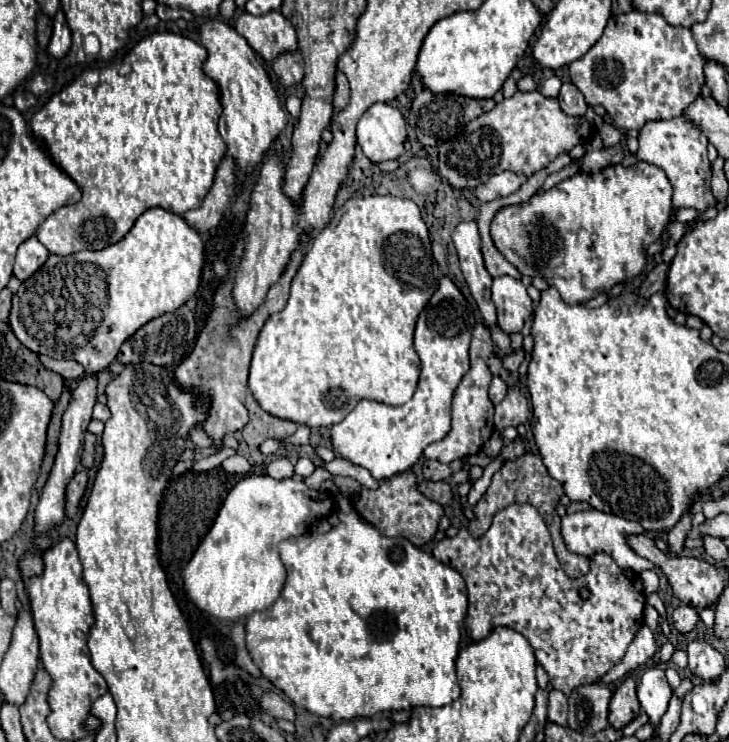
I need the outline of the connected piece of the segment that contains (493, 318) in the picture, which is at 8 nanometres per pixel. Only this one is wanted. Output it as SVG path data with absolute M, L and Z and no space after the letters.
M475 220L471 222L461 222L455 232L453 232L453 244L457 248L459 260L461 260L461 270L467 280L467 286L485 318L485 324L497 326L497 310L495 304L491 302L491 282L493 278L487 274L483 256L481 256L481 246L479 246L479 232Z

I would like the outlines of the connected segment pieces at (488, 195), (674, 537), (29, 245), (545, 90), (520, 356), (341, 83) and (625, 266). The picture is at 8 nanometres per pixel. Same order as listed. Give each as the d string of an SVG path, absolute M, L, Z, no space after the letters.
M501 172L491 176L485 184L477 186L475 194L481 202L491 202L501 196L509 196L521 188L521 184L527 182L525 174L515 174L515 172Z
M694 508L687 513L687 516L665 536L665 542L667 542L667 548L669 548L669 554L681 554L683 550L683 544L685 544L685 538L692 527L692 517L694 514Z
M33 236L29 240L25 240L19 250L17 250L17 258L15 258L15 268L13 274L17 280L27 280L31 278L31 274L35 274L35 270L39 270L45 260L47 260L49 252L47 248Z
M549 76L549 78L541 84L541 88L539 88L539 92L541 92L543 96L547 96L547 98L557 98L557 96L559 96L559 90L561 90L561 80L559 80L557 76Z
M521 350L513 356L503 356L501 359L503 367L510 372L516 372L525 358L525 350Z
M337 72L335 74L335 94L333 94L333 108L335 110L343 110L349 102L349 82L347 78Z
M649 162L629 168L615 164L597 174L577 172L525 204L499 210L491 222L491 238L521 274L541 274L573 306L645 268L645 248L669 224L671 196L667 174Z

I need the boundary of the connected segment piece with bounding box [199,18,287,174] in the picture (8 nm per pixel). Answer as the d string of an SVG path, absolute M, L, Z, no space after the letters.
M211 18L199 26L199 38L207 50L203 72L215 80L221 96L223 112L219 118L219 134L227 144L227 154L235 158L239 172L247 174L255 168L255 164L263 158L273 140L285 128L285 112L263 64L259 62L261 58L247 44L247 40L237 34L235 28L217 18Z

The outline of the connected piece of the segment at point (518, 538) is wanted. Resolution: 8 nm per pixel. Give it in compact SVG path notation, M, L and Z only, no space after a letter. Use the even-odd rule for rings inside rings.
M511 504L497 512L491 528L481 538L473 538L467 528L461 528L455 538L443 538L441 542L435 542L433 556L439 562L455 568L467 584L467 632L463 636L463 644L483 640L497 626L509 626L527 638L537 662L549 674L553 688L561 690L567 696L575 686L593 682L595 678L607 674L617 662L621 662L633 636L643 626L645 594L639 574L619 568L607 554L595 554L591 558L591 570L589 574L585 574L585 578L569 578L557 562L543 518L531 504ZM581 586L589 588L589 600L583 600L577 594Z

